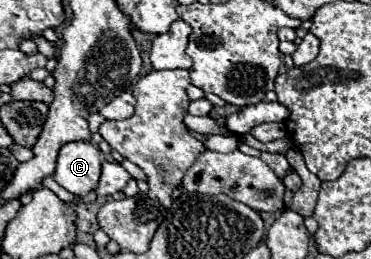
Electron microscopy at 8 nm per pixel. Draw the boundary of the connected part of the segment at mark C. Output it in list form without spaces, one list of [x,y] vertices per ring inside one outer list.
[[[72,142],[64,144],[58,154],[54,180],[76,196],[84,196],[94,190],[100,180],[102,158],[98,146],[92,142]]]

